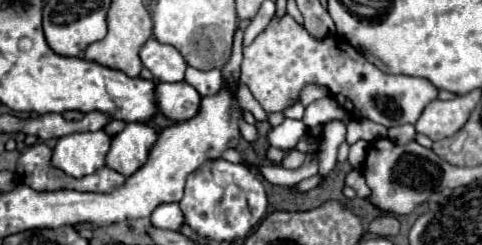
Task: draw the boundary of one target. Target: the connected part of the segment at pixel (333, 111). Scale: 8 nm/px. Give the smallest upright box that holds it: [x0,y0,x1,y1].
[301,98,345,128]

